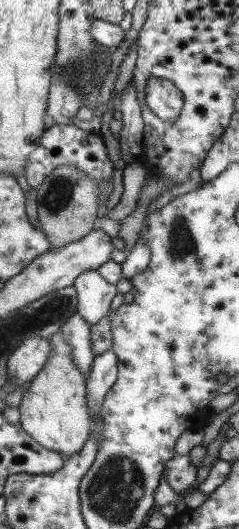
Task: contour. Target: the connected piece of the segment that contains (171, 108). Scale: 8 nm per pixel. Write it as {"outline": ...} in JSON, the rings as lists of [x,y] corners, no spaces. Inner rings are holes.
{"outline":[[[151,78],[147,81],[145,102],[150,110],[164,122],[171,123],[183,108],[183,94],[170,81]]]}

